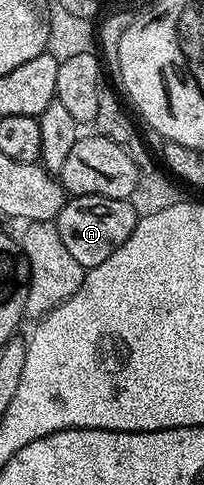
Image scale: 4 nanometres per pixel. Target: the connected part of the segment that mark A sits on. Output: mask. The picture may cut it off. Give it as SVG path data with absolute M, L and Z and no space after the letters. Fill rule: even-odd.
M79 194L66 201L55 223L59 237L71 252L72 258L88 268L103 264L103 260L107 260L107 256L111 256L111 252L115 252L115 248L119 248L119 244L131 236L137 220L135 208L126 199Z

